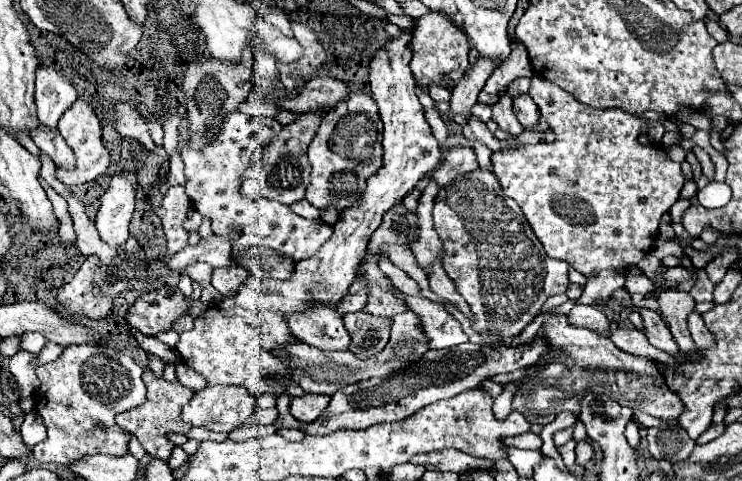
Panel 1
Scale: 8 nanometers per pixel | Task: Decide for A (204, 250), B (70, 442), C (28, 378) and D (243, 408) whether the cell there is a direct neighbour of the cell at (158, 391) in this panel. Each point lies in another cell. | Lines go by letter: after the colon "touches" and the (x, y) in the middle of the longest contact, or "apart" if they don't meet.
A: apart
B: touches (133, 407)
C: apart
D: touches (184, 406)

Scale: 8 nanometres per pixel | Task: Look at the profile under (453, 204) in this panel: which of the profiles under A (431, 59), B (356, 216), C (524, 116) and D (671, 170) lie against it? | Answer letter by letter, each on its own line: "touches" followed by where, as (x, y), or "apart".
A: apart
B: apart
C: apart
D: touches (527, 221)

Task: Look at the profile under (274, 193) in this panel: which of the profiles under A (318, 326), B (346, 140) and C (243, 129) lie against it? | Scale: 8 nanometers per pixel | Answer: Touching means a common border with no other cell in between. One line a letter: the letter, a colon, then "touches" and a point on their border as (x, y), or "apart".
A: apart
B: touches (307, 155)
C: touches (249, 166)

